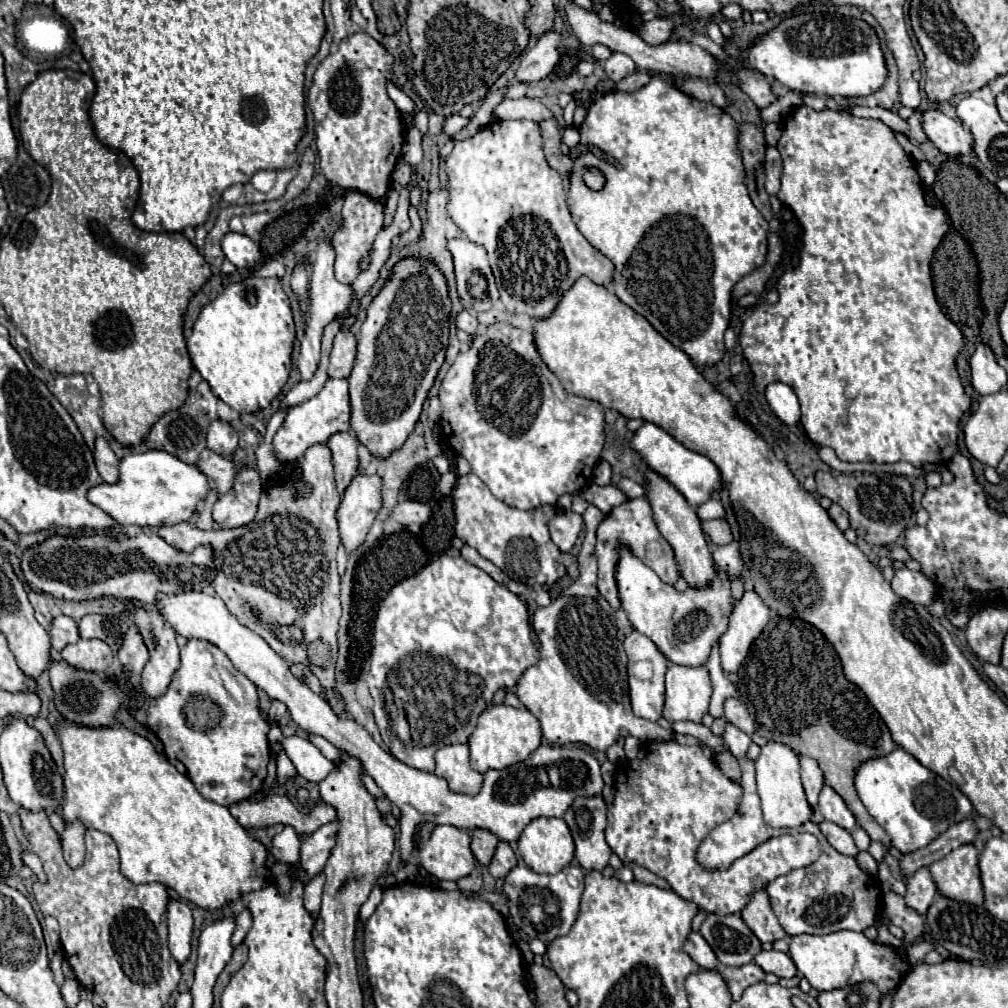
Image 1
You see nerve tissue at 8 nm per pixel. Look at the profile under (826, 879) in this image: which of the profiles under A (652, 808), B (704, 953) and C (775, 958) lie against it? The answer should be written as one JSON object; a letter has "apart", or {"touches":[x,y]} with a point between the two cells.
{"A":{"touches":[801,867]},"B":"apart","C":"apart"}

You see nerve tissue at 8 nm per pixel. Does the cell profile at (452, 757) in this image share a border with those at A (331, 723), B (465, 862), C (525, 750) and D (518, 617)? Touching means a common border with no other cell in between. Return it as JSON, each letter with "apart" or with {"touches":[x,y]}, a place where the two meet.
{"A":{"touches":[456,791]},"B":"apart","C":{"touches":[470,763]},"D":{"touches":[442,747]}}

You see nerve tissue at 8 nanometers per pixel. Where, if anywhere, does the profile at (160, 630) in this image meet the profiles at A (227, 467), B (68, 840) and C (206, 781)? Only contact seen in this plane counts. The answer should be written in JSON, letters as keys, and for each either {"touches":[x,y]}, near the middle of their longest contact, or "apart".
{"A":"apart","B":"apart","C":{"touches":[171,678]}}

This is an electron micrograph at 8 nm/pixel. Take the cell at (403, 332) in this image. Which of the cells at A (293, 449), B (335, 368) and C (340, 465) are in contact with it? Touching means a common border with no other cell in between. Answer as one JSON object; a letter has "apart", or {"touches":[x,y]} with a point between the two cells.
{"A":{"touches":[350,405]},"B":{"touches":[354,359]},"C":{"touches":[355,436]}}

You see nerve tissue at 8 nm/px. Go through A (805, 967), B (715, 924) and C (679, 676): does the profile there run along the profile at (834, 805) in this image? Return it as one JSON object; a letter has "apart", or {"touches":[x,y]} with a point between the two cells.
{"A":"apart","B":"apart","C":"apart"}

